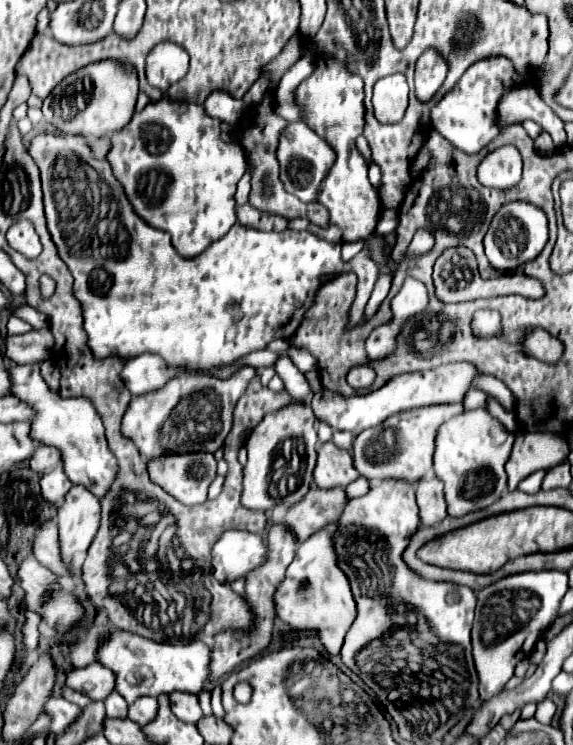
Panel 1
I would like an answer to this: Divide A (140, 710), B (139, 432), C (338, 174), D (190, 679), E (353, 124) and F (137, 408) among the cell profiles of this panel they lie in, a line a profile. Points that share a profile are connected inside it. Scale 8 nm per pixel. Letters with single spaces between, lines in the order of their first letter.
A
B F
C E
D

